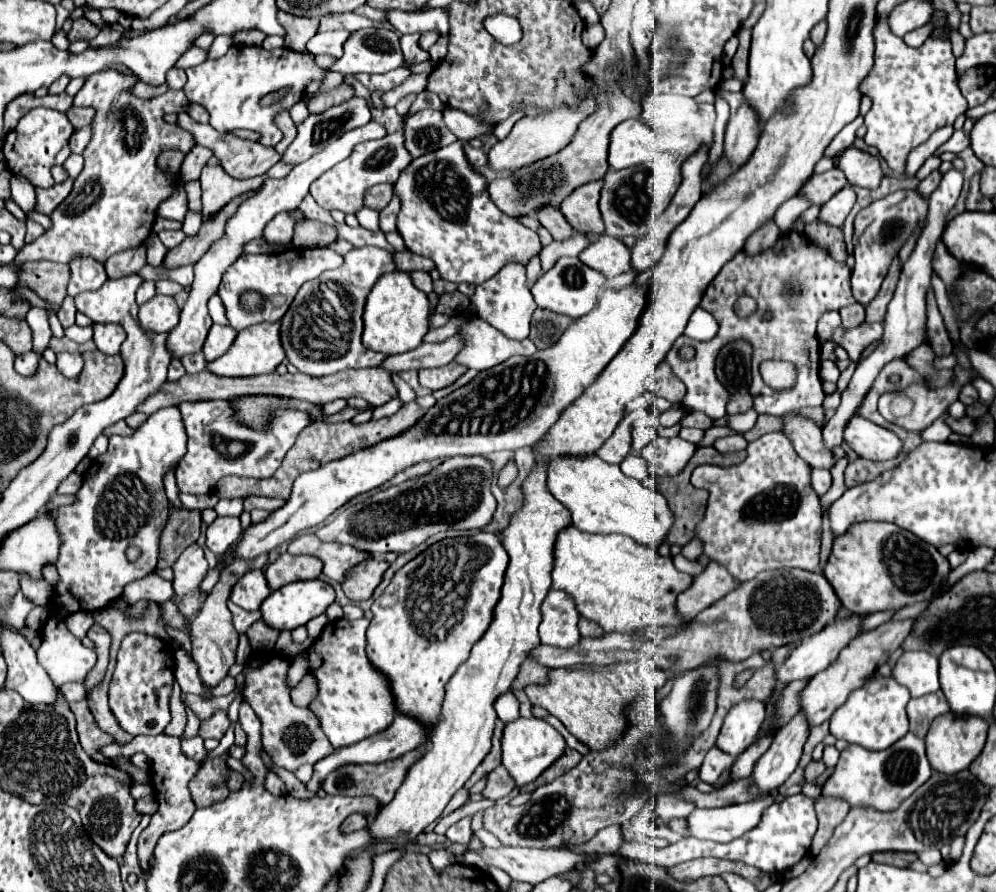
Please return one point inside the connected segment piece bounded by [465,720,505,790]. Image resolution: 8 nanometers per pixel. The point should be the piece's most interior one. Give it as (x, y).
(493, 759)

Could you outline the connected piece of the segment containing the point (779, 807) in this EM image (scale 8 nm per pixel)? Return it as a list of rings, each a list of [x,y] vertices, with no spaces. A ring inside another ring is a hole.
[[[795,794],[795,796],[785,798],[779,804],[771,804],[763,812],[763,818],[757,824],[757,828],[753,828],[751,832],[743,834],[741,838],[737,838],[733,842],[717,844],[717,842],[707,842],[707,840],[697,840],[697,838],[683,838],[683,840],[679,840],[679,844],[659,850],[653,864],[667,866],[669,862],[677,864],[677,860],[693,860],[693,858],[713,856],[713,858],[745,862],[745,864],[755,866],[769,874],[781,874],[783,870],[795,866],[809,852],[815,830],[817,830],[817,816],[815,816],[815,808],[813,808],[813,798],[807,798],[805,794]]]

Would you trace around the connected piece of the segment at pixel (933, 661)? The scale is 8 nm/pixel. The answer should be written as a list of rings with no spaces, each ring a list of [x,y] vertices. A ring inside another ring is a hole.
[[[903,652],[893,668],[893,678],[907,686],[911,698],[939,690],[939,660],[929,652]]]

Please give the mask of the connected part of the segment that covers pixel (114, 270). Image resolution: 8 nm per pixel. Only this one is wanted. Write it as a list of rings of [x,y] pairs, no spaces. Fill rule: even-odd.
[[[137,246],[131,250],[125,250],[121,254],[113,254],[109,256],[109,260],[105,262],[105,270],[107,276],[117,280],[129,274],[137,274],[143,266],[147,264],[147,250],[145,246]]]

